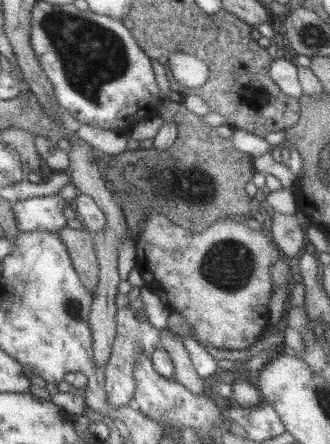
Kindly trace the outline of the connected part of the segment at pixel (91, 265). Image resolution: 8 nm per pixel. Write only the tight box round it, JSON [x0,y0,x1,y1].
[57,225,99,294]

